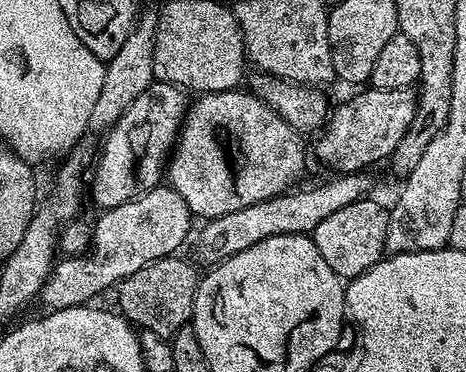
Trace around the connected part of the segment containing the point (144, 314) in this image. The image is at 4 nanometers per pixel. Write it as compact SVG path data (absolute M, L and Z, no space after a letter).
M182 256L161 258L140 272L123 278L116 287L118 306L123 318L139 331L156 332L161 338L169 339L180 327L187 325L194 317L194 293L198 287L199 275L182 259Z

